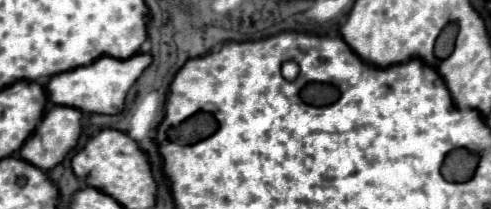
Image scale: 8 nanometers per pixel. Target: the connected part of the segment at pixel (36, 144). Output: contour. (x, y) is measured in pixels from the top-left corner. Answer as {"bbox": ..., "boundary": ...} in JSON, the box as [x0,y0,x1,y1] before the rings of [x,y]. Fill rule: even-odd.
{"bbox":[19,107,81,171],"boundary":[[[49,107],[35,133],[21,147],[19,157],[49,171],[61,163],[71,149],[75,149],[79,135],[81,111],[71,111],[71,107]]]}

